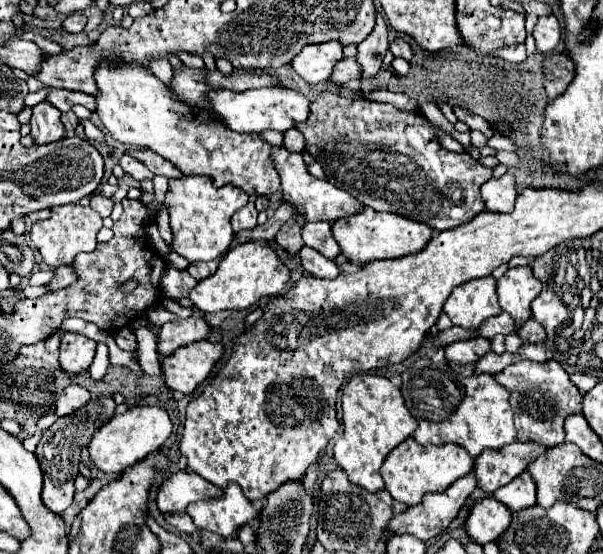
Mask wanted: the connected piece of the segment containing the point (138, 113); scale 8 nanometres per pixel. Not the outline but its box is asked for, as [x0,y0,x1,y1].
[94,62,282,200]

